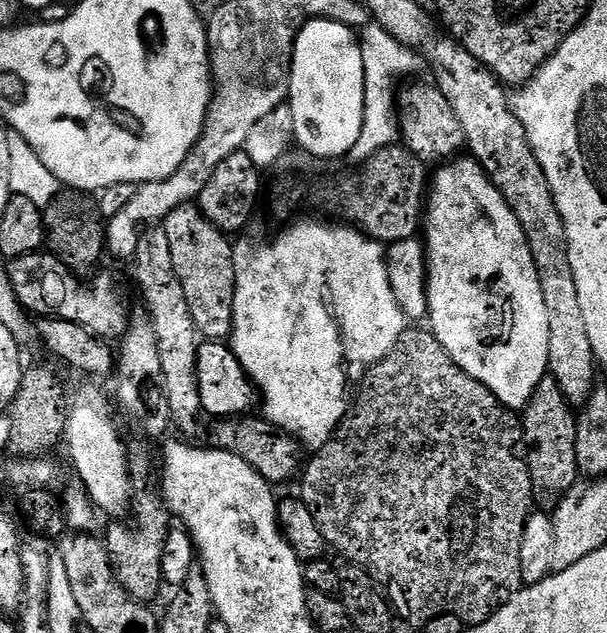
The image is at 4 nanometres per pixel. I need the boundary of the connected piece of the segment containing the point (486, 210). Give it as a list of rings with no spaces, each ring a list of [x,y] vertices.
[[[459,155],[448,160],[442,167],[436,168],[429,181],[429,192],[425,197],[425,260],[427,263],[427,311],[426,316],[431,317],[430,332],[441,343],[441,347],[463,368],[473,379],[477,379],[484,385],[495,398],[512,411],[526,409],[537,383],[548,376],[549,370],[549,311],[545,311],[545,295],[541,295],[541,279],[537,275],[535,260],[531,254],[531,248],[527,242],[525,231],[513,215],[513,207],[501,195],[501,191],[483,171],[483,166],[478,161],[467,155]]]

